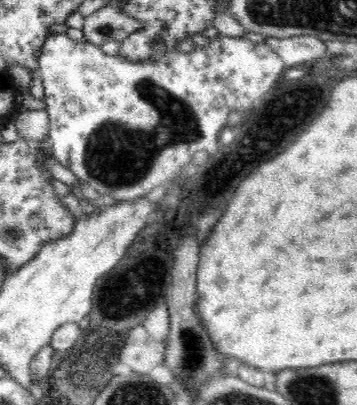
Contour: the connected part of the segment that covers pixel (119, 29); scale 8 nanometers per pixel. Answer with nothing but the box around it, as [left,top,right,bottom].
[82,4,141,47]

